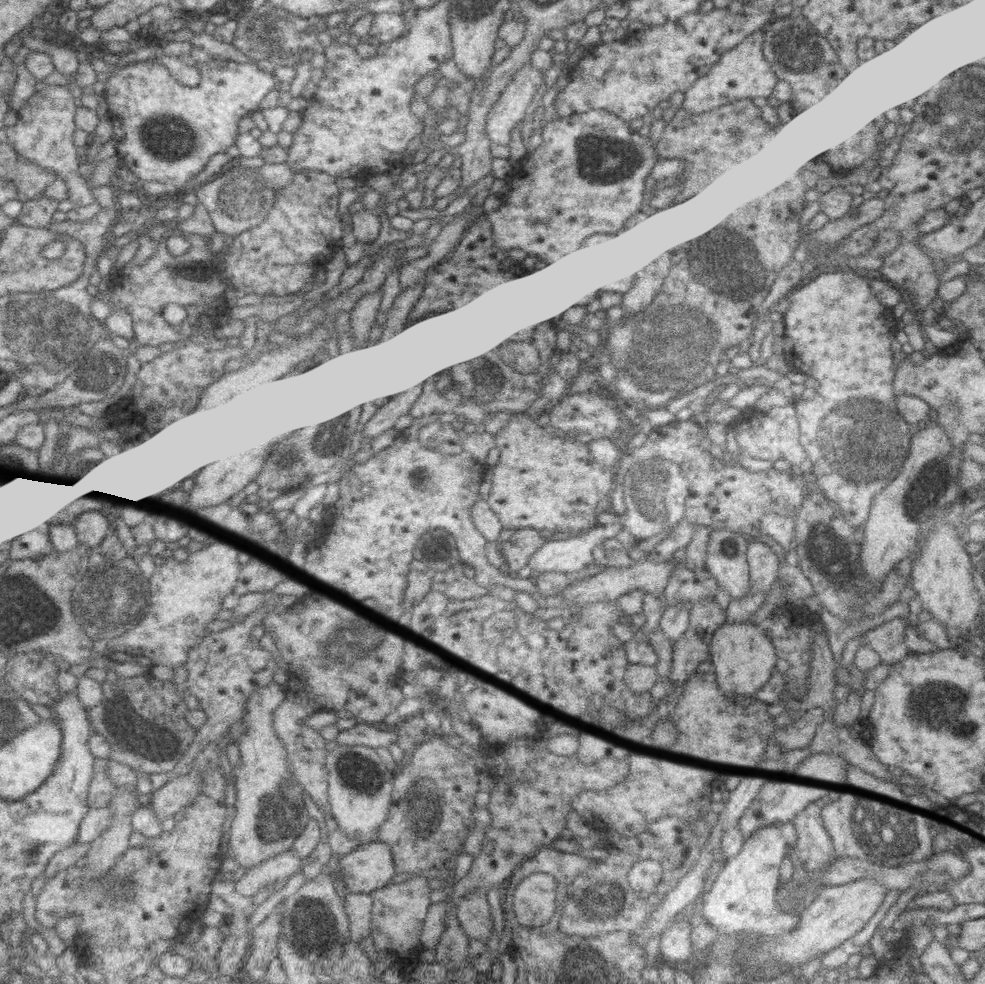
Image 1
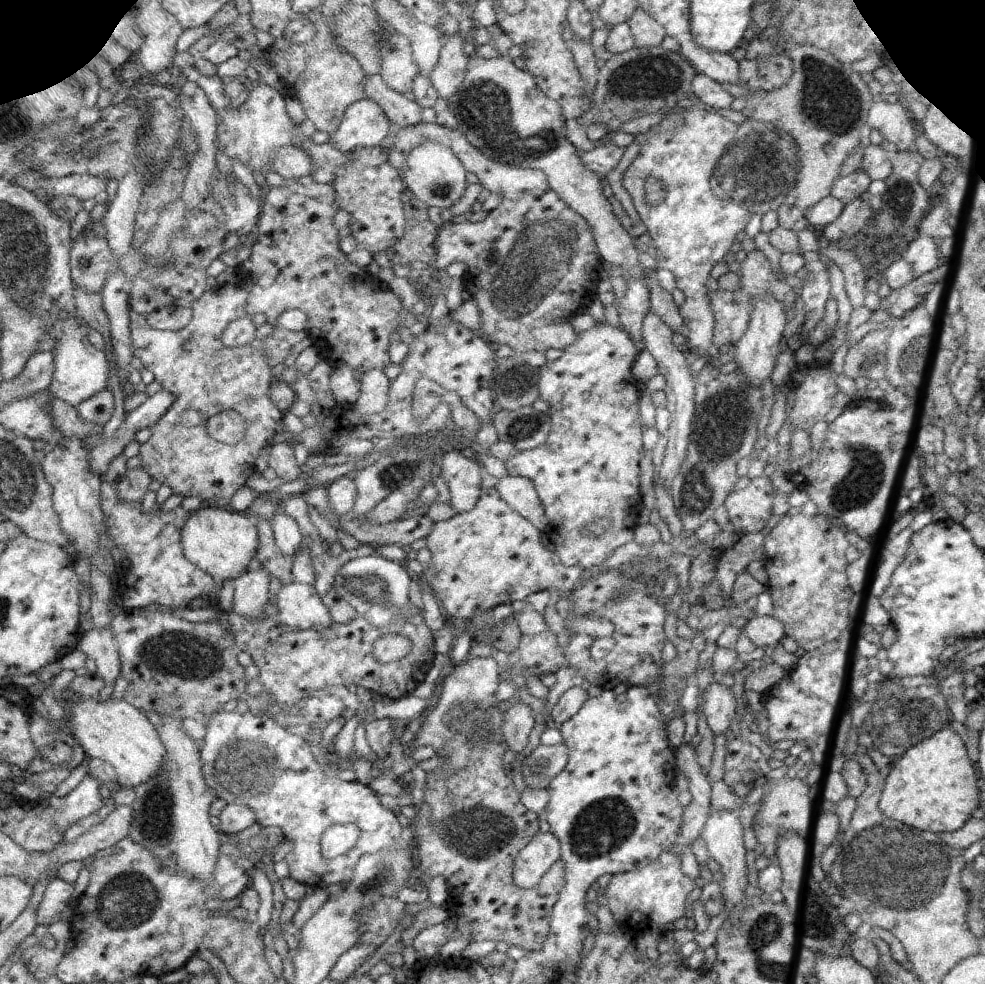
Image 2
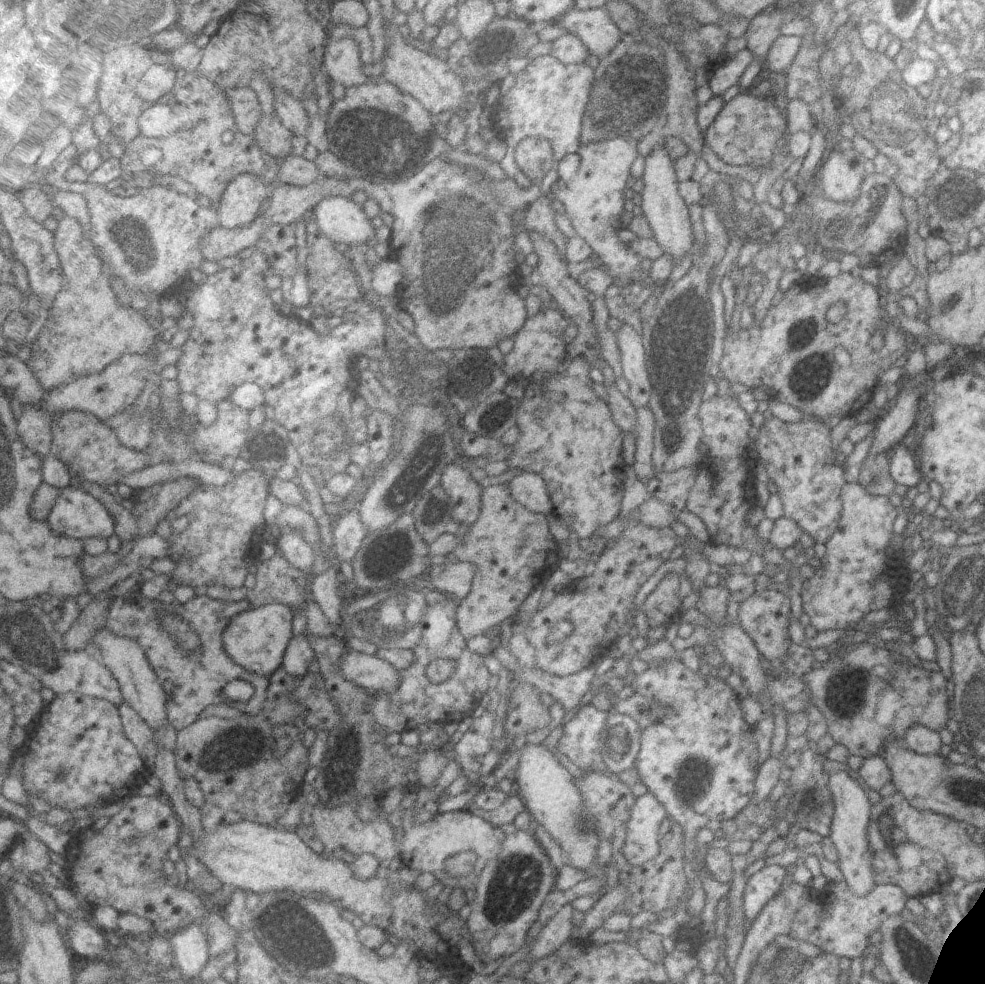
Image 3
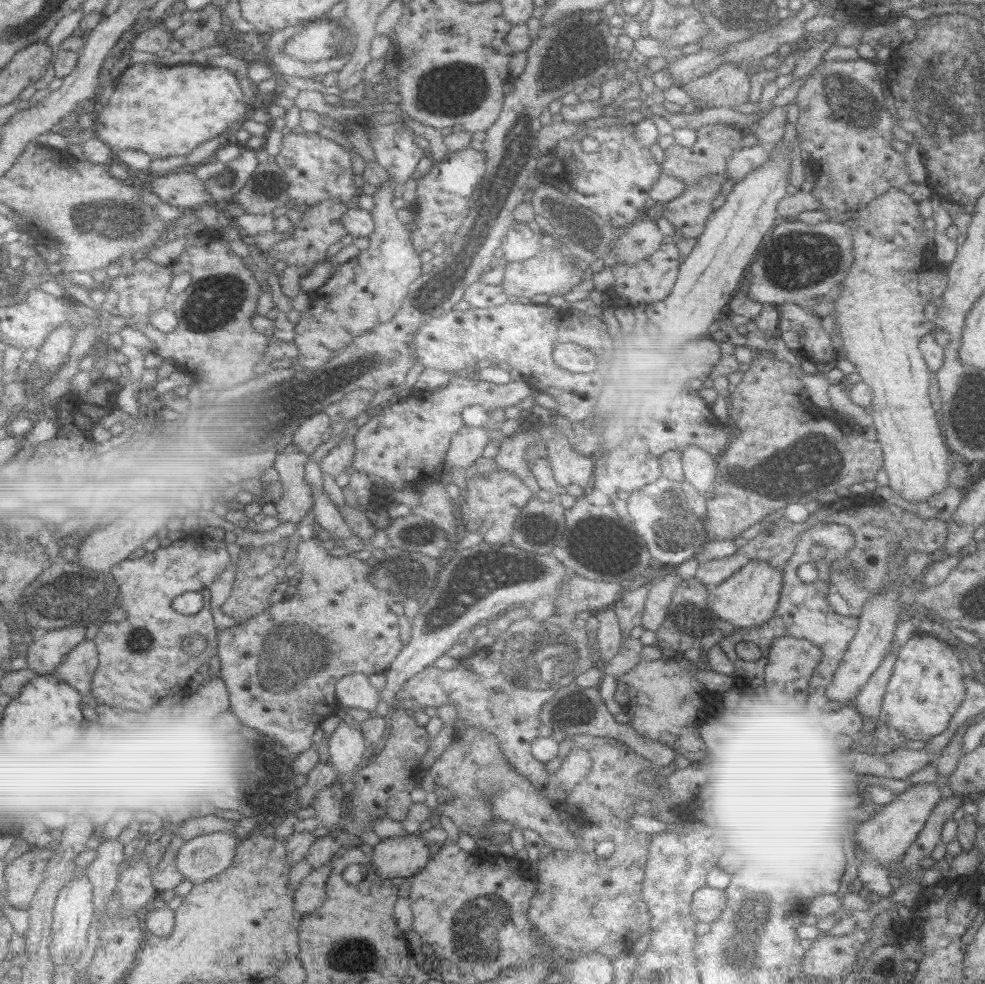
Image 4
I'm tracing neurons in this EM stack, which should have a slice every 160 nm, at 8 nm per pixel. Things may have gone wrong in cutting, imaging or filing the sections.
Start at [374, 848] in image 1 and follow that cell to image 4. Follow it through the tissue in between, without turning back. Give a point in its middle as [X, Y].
[403, 857]

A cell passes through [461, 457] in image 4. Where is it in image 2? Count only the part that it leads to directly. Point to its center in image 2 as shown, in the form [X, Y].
[517, 493]

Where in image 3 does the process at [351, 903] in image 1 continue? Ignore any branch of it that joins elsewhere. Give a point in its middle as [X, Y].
[293, 171]

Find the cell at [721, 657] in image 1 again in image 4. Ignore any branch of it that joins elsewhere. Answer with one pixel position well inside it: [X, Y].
[748, 600]

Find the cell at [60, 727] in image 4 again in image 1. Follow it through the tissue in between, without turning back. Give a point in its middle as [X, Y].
[18, 769]

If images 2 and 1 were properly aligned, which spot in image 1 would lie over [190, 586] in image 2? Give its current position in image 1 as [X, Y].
[792, 626]

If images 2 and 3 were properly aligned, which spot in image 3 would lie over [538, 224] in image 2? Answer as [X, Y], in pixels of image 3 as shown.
[440, 224]

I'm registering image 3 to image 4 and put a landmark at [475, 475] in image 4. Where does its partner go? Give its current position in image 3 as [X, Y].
[516, 487]

